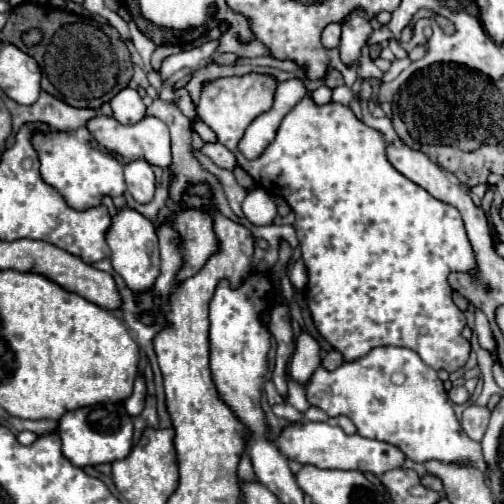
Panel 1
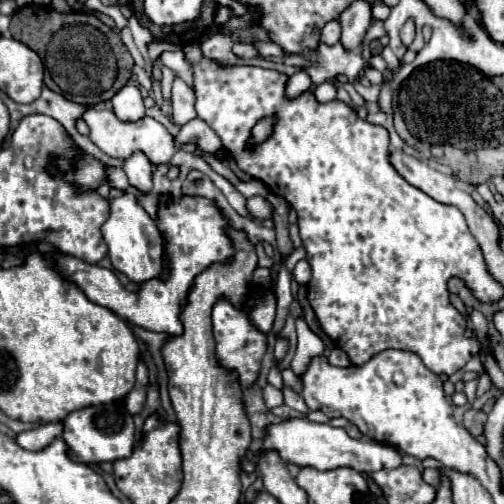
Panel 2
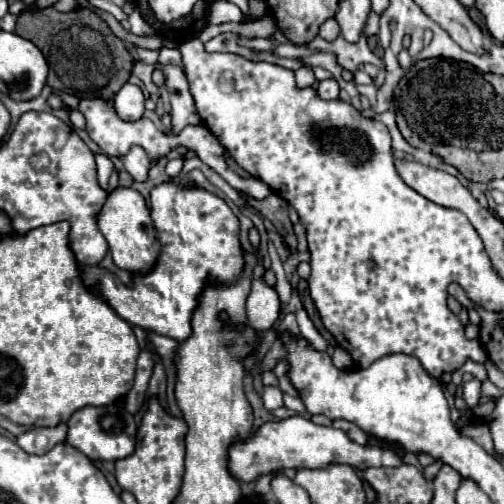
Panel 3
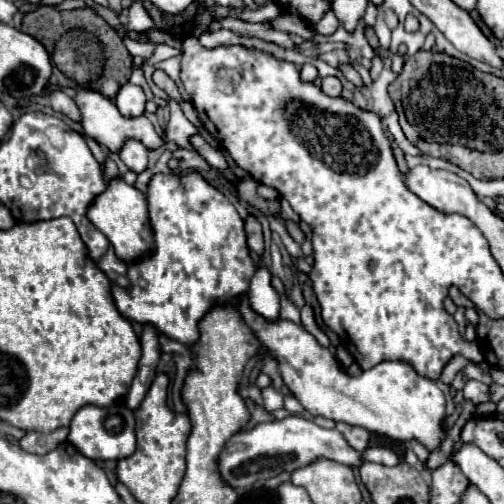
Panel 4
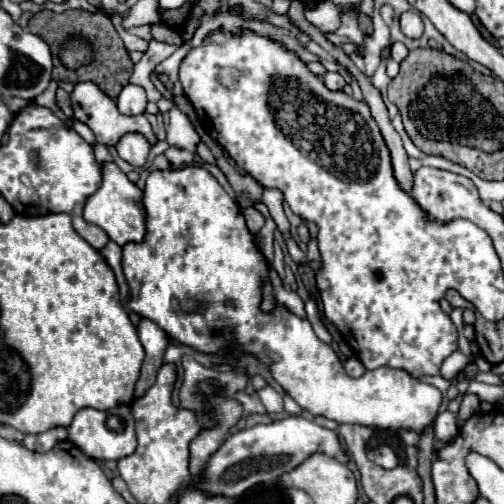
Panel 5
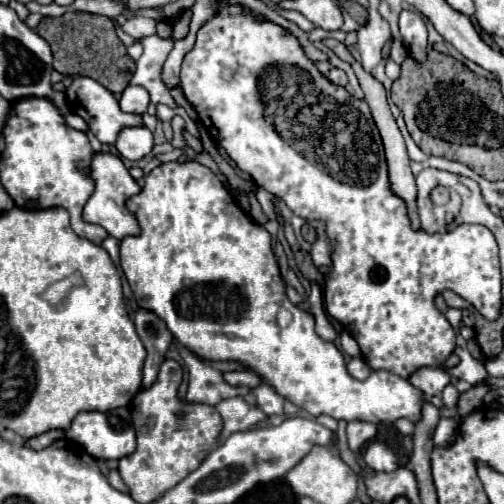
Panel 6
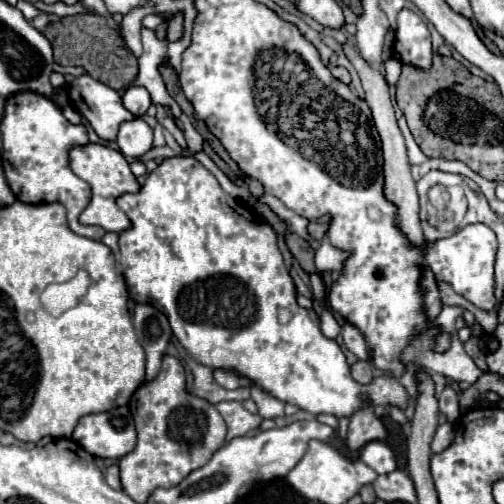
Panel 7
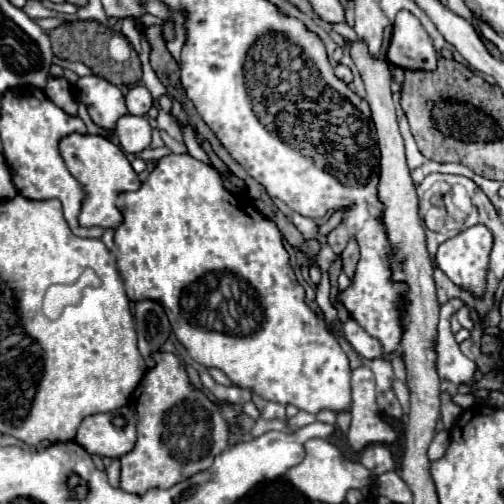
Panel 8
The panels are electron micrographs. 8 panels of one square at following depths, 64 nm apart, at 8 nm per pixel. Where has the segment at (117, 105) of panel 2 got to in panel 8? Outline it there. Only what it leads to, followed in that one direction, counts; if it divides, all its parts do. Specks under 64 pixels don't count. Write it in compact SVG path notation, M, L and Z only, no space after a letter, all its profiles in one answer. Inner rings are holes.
M132 86L126 94L126 108L134 116L144 116L152 106L152 96L144 86Z

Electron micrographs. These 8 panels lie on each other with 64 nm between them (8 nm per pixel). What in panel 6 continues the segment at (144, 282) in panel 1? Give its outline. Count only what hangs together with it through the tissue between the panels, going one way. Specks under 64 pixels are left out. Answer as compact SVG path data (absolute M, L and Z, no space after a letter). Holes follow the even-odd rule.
M94 154L92 164L90 164L90 174L92 174L94 182L96 182L96 190L88 198L82 218L86 222L90 222L90 224L102 226L116 240L122 240L124 236L138 236L140 226L138 226L138 220L134 218L134 214L130 210L126 210L126 200L130 196L138 194L140 186L130 176L130 172L122 164L122 160L118 156L112 156L112 154Z

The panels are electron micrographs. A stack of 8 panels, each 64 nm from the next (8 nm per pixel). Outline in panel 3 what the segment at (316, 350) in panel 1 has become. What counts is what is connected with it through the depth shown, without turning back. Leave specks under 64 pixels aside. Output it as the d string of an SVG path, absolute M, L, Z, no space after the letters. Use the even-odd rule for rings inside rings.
M302 308L302 310L298 310L296 312L296 322L298 322L298 328L300 328L300 338L302 340L306 340L312 348L316 348L318 352L322 352L322 350L326 350L326 340L320 336L320 332L314 328L314 324L310 322L310 318L308 318L308 314L306 314L306 310Z

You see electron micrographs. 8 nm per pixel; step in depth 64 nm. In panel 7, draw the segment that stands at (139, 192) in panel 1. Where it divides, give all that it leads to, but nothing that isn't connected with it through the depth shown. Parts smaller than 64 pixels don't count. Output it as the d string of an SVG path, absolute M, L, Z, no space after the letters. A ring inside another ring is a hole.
M142 118L124 122L118 130L116 144L126 158L136 160L152 148L152 128Z

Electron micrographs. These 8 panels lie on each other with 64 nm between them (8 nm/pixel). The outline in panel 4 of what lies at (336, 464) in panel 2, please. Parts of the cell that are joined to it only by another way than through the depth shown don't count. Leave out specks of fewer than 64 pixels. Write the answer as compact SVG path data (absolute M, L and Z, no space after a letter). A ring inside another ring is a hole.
M288 416L284 420L272 420L272 422L264 422L258 424L252 430L246 432L238 432L234 434L222 454L220 454L220 474L222 478L234 486L234 488L246 488L252 486L256 480L264 478L272 478L278 476L280 472L294 472L298 468L304 468L308 464L312 464L312 460L318 458L328 458L328 460L336 460L342 462L346 466L360 466L364 462L376 462L376 464L384 464L384 466L396 466L400 460L398 456L384 446L374 446L374 448L366 448L364 452L356 452L344 438L342 434L334 428L334 430L326 430L320 428L318 424L314 424L308 418L302 416Z

